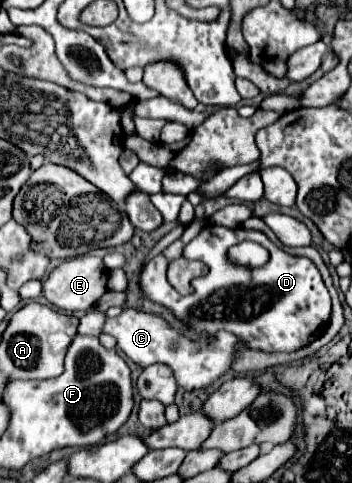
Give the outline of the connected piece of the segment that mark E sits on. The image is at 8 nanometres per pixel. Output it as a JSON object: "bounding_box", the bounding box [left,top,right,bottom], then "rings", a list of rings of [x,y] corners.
{"bounding_box":[42,255,108,313],"rings":[[[80,255],[80,257],[68,259],[62,265],[58,265],[56,269],[52,269],[42,279],[42,293],[54,307],[58,307],[62,311],[72,311],[72,313],[74,311],[88,311],[106,293],[106,279],[108,279],[108,271],[106,271],[100,257]]]}

